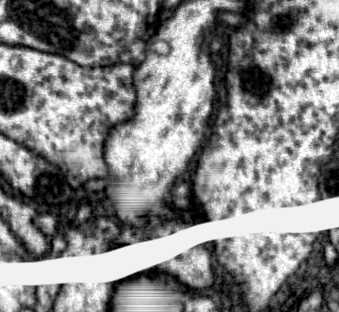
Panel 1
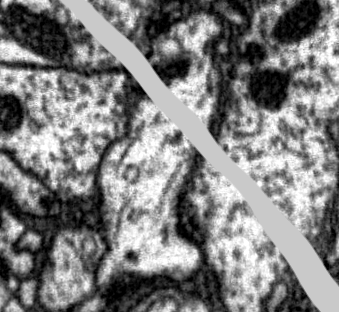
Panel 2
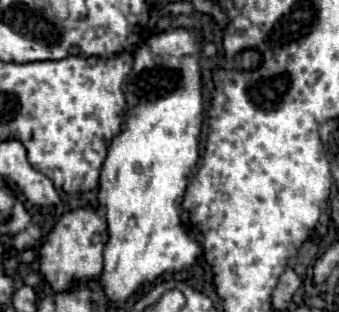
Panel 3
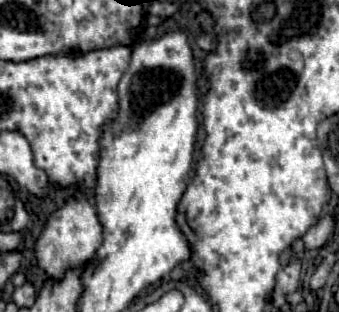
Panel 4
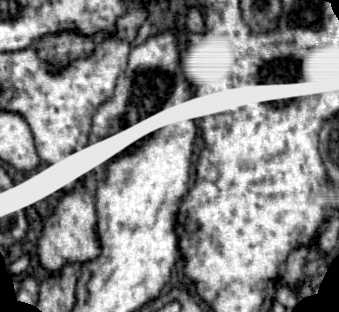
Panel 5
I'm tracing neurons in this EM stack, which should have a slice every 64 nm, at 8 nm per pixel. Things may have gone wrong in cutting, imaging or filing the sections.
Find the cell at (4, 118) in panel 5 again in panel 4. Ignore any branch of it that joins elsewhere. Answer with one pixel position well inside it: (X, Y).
(8, 152)

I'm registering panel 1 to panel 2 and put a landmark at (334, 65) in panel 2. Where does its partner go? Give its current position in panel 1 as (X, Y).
(326, 63)

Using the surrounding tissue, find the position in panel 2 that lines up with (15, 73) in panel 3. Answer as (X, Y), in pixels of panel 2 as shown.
(12, 76)

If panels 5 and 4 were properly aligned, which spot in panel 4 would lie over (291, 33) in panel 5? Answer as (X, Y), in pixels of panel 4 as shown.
(293, 41)

